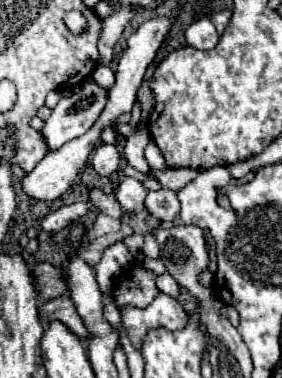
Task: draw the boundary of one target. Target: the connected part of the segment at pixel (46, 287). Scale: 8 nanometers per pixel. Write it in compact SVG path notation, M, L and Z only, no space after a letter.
M42 262L36 270L36 284L38 294L42 300L52 300L58 296L64 296L68 292L68 282L64 282L64 268Z

